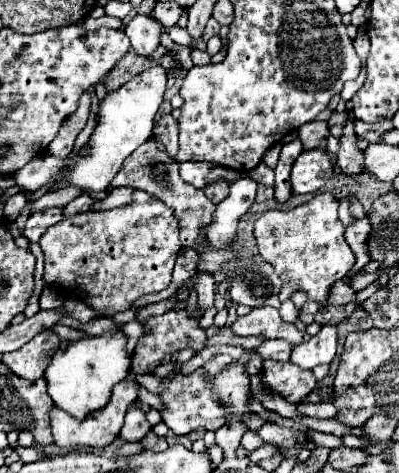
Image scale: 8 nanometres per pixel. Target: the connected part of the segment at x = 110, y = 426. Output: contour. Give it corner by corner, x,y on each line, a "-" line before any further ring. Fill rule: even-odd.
120,381
114,385
110,401
106,403
106,407
90,413
86,419
74,419
72,415
68,415
64,409
60,407
52,407
50,409
50,429
52,429
52,437
54,443
58,447
80,447
80,445
90,445
90,447
106,447
108,443
112,443
116,439
116,435
120,433
120,427
124,423
124,413
128,409
128,405
138,397
138,387
134,381

